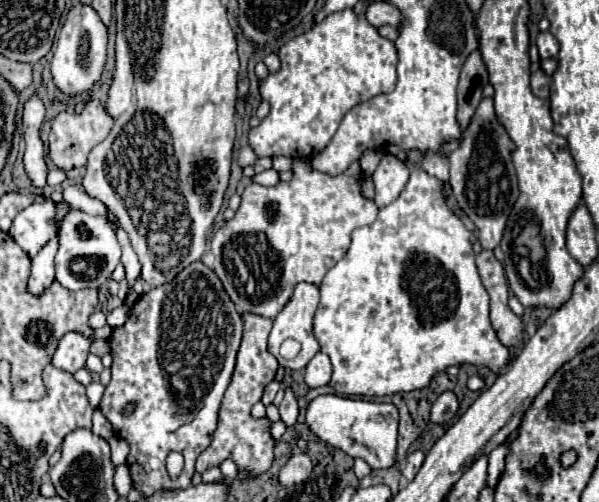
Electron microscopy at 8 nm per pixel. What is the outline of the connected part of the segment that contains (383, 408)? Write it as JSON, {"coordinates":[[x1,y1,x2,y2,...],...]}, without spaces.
{"coordinates":[[338,394,316,396,306,408,306,426,330,446,340,448,354,458,366,460,372,470,392,468,396,464,398,410,394,404,380,404]]}

